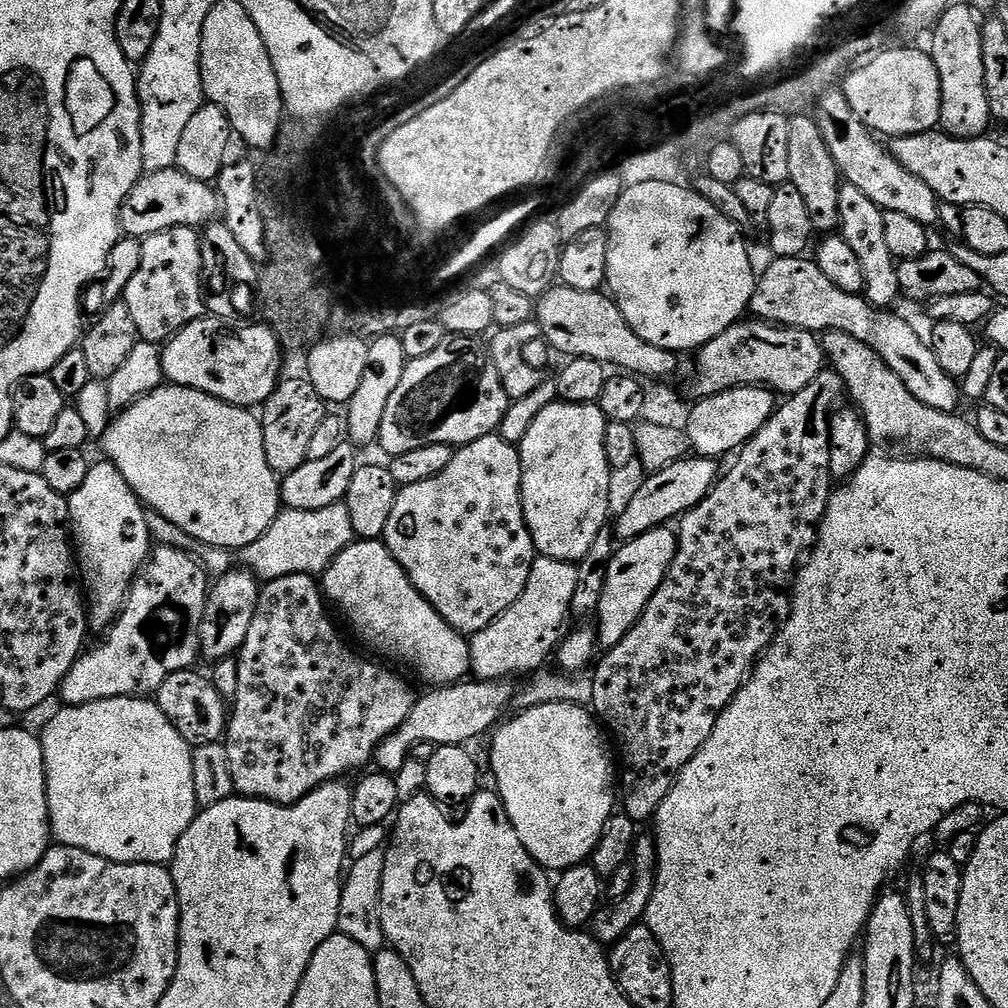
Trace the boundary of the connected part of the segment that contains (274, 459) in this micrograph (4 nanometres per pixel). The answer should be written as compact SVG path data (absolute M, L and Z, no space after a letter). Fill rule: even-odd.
M307 378L300 380L281 379L275 394L268 399L268 403L262 408L262 438L266 446L266 462L270 470L276 472L277 477L288 476L298 466L308 461L310 454L310 442L314 439L314 433L322 423L326 415L326 401L320 397L318 390Z

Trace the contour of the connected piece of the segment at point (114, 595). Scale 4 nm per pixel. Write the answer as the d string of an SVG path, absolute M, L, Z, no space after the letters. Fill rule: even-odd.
M93 463L86 482L68 497L68 522L76 554L78 575L86 593L88 623L91 631L103 634L120 617L141 568L144 567L154 541L146 526L145 505L111 464Z

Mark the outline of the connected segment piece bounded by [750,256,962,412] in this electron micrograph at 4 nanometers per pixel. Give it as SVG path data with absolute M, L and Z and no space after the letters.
M782 256L771 261L765 272L759 273L756 289L752 295L750 312L753 317L769 320L771 324L780 324L783 328L801 328L807 332L823 334L841 332L866 342L902 378L906 390L926 402L934 410L956 412L962 404L961 385L942 366L934 354L931 343L924 340L903 320L895 316L895 311L876 308L863 295L846 294L838 290L826 274L816 264L815 259L804 256Z

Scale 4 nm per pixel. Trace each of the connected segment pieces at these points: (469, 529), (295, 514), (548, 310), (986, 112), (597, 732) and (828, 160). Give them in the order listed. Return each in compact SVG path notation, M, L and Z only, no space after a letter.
M493 434L457 447L452 453L450 466L446 466L442 474L434 474L434 478L426 478L426 482L414 482L414 486L400 488L396 493L394 510L390 510L390 522L386 522L386 530L382 537L383 543L387 544L390 554L400 563L412 585L420 592L420 596L426 598L426 602L430 602L430 606L438 610L440 617L465 638L477 636L479 632L486 630L486 626L490 626L490 622L494 622L506 610L510 610L510 606L514 606L514 602L522 598L522 590L526 590L526 578L530 578L530 570L538 553L524 521L524 507L520 497L521 482L522 470L517 445L504 441L499 434Z
M347 504L322 506L322 510L294 510L284 508L270 522L266 534L250 546L239 549L238 556L245 569L257 580L267 582L290 574L316 576L322 574L357 539L354 525L350 522L350 510Z
M553 286L539 297L534 316L537 321L540 319L540 328L544 331L541 333L549 348L559 355L561 352L564 358L594 358L621 373L635 374L652 382L663 381L663 376L672 376L680 368L681 357L638 338L616 301L603 291L570 290L563 286Z
M953 3L952 7L942 14L935 28L931 29L930 55L934 66L938 66L942 90L939 127L950 136L970 140L973 136L985 135L989 131L988 124L991 125L993 119L990 106L986 102L986 86L982 70L981 21L976 20L977 13L967 3L964 4Z
M572 703L536 705L513 716L514 718L509 724L504 722L499 725L494 734L496 738L492 742L492 776L496 779L495 791L499 792L502 802L506 806L506 814L510 814L510 822L518 834L518 838L522 838L522 846L526 846L528 853L536 859L541 868L563 870L572 868L575 864L583 864L598 846L598 838L602 838L602 830L606 830L606 822L614 814L615 808L612 807L615 804L617 807L618 804L618 772L614 767L613 753L612 756L608 753L609 741L606 739L605 729L601 727L597 717L587 707L580 707Z
M815 115L792 116L788 121L788 129L790 130L788 179L806 201L813 229L820 234L835 233L840 226L838 198L842 187L842 177L834 162L834 154L830 154L830 146L826 146L826 138L818 126Z

